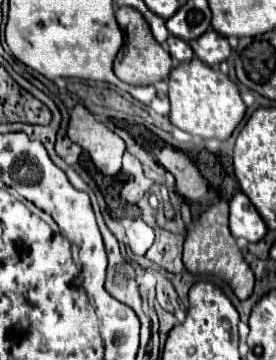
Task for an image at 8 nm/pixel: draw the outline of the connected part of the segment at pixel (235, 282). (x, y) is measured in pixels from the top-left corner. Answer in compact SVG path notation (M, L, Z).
M224 200L212 204L206 212L202 212L198 222L190 224L186 240L184 240L182 262L184 262L184 268L192 274L214 274L214 276L222 278L224 282L230 284L230 288L234 290L234 294L240 300L246 300L252 294L254 274L252 274L250 266L246 264L246 260L242 258L242 254L236 246L236 238L232 236L232 232L228 228L228 202L224 202Z

